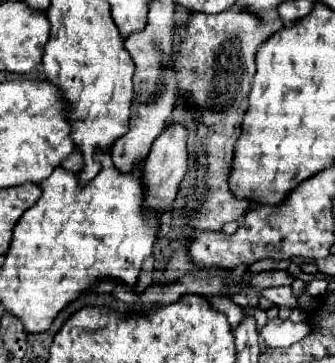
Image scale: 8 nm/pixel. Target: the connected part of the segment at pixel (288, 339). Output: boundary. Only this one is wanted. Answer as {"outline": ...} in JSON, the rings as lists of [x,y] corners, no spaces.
{"outline":[[[269,319],[267,325],[259,331],[267,347],[291,347],[299,339],[303,339],[309,331],[309,323],[293,323],[291,319]]]}

